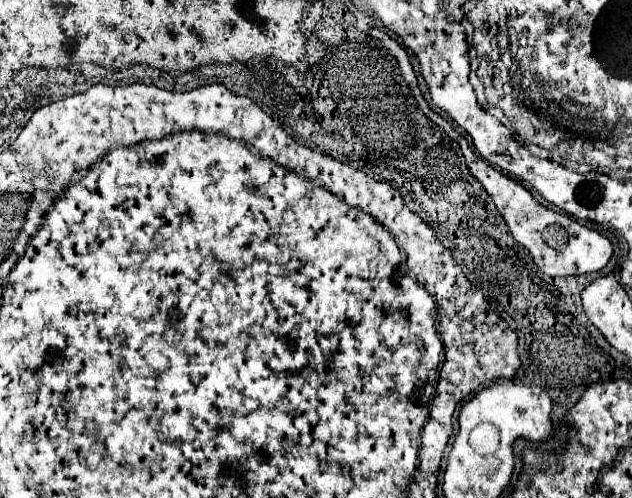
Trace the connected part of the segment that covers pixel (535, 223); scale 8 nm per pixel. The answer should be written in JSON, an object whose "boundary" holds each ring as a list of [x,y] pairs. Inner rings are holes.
{"boundary":[[[403,59],[403,63],[399,63],[399,68],[405,82],[411,89],[411,93],[421,111],[427,113],[429,117],[436,125],[439,125],[443,131],[451,137],[454,141],[459,143],[464,159],[469,167],[469,171],[473,173],[473,177],[485,187],[485,191],[493,197],[499,213],[503,215],[503,219],[507,221],[509,229],[511,229],[511,235],[515,237],[517,243],[521,243],[523,247],[529,249],[533,261],[539,265],[539,269],[549,275],[549,277],[569,277],[569,275],[585,275],[585,273],[595,273],[595,271],[601,271],[611,255],[613,255],[613,247],[611,247],[611,241],[593,231],[593,229],[587,229],[583,225],[579,225],[577,221],[569,219],[567,215],[559,215],[555,213],[553,209],[547,209],[543,207],[541,203],[537,203],[533,199],[533,195],[521,185],[517,183],[515,179],[499,173],[497,169],[493,169],[489,163],[481,160],[480,157],[469,147],[468,142],[462,137],[452,126],[437,113],[429,109],[427,101],[422,96],[421,90],[418,87],[417,79],[413,71],[412,64],[409,63],[409,59]],[[549,227],[561,227],[561,229],[549,229]]]}

